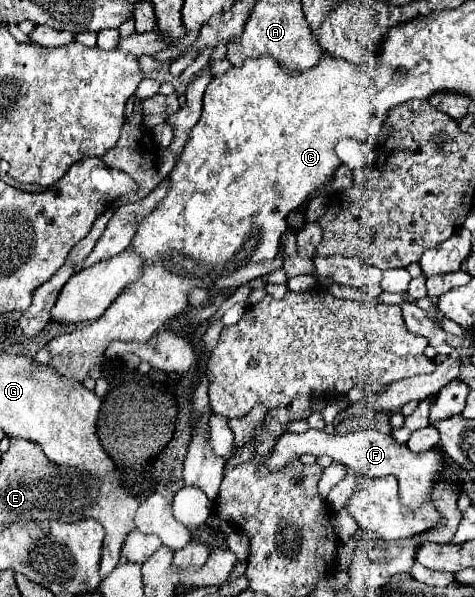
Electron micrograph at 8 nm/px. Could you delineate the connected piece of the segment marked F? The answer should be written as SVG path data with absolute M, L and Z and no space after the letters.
M306 430L304 434L296 434L296 432L286 432L282 434L272 452L268 454L268 458L264 460L266 468L272 470L280 470L286 464L290 464L292 460L300 458L302 454L314 454L314 456L330 456L334 462L360 472L368 478L380 478L380 476L396 476L396 480L400 482L400 496L402 502L408 508L418 508L418 504L422 504L422 500L426 500L426 496L430 496L432 486L434 486L434 476L438 476L438 468L442 468L442 458L438 452L430 450L430 452L422 452L422 454L414 454L406 448L406 444L398 444L390 434L382 434L378 430L358 430L346 436L336 436L336 434L328 434L324 430Z

